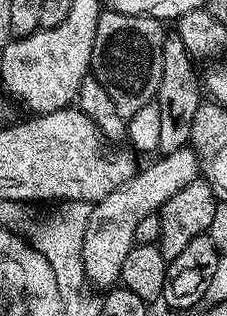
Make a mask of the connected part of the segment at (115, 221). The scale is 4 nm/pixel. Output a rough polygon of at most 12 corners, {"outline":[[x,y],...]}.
{"outline":[[186,146],[158,155],[90,207],[83,266],[120,281],[135,225],[198,179]]}

